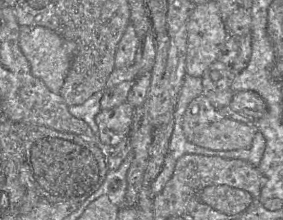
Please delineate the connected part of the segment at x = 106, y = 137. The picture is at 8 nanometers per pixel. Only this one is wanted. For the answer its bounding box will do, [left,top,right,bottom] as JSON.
[95,101,135,146]

